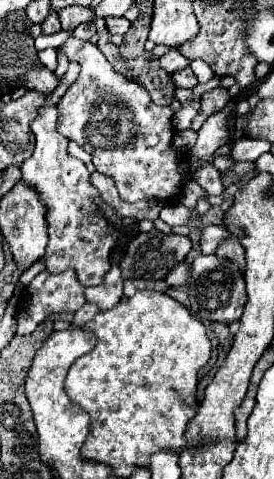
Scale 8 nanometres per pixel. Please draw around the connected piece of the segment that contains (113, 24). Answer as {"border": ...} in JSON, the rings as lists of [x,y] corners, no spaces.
{"border":[[[105,18],[105,26],[107,26],[107,30],[109,30],[109,34],[125,34],[127,30],[129,30],[129,26],[131,26],[131,22],[127,20],[127,18]]]}

